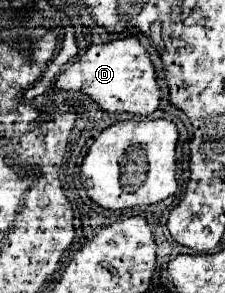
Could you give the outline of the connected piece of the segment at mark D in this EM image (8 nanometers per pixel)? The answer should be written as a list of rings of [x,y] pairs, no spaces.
[[[137,37],[91,45],[83,57],[79,57],[73,65],[67,67],[65,73],[59,75],[55,87],[63,91],[81,91],[101,111],[107,113],[131,113],[147,117],[159,107],[159,85],[155,69],[149,53],[141,47]]]

